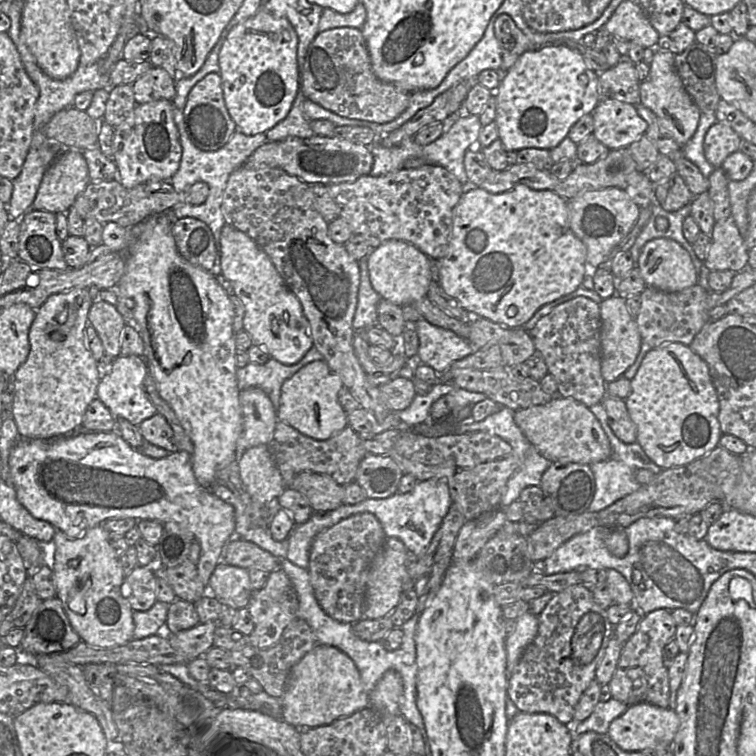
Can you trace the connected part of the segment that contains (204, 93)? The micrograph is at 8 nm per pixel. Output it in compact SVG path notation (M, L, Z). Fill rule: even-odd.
M216 72L207 74L193 87L182 112L185 129L190 140L198 149L203 151L220 149L237 130L237 126L230 117L224 102L220 74Z

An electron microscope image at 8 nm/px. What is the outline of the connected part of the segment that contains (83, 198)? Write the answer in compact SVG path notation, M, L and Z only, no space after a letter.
M116 180L102 181L89 183L76 197L70 209L83 220L91 218L103 225L114 222L123 227L132 227L150 215L172 211L176 205L201 205L206 201L209 192L209 186L205 182L196 182L187 191L177 192L170 180L149 180L133 188L126 188Z

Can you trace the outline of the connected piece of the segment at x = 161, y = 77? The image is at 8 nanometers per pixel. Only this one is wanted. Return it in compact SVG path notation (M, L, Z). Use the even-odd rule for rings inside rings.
M152 66L132 84L136 104L161 99L173 101L176 95L175 84L175 79L165 69Z

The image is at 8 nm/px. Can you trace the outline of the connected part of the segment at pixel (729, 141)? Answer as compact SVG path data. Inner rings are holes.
M717 121L705 135L704 153L715 167L721 167L724 160L739 151L741 136L727 122Z

